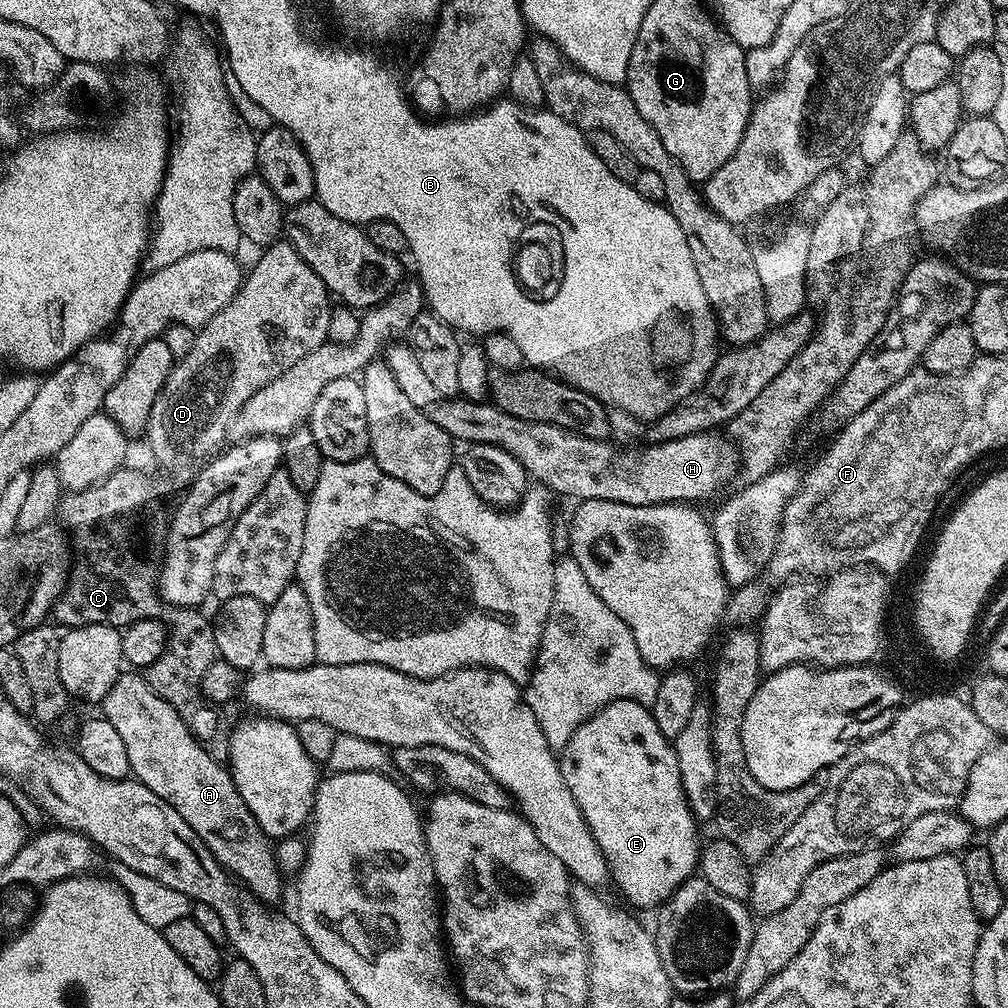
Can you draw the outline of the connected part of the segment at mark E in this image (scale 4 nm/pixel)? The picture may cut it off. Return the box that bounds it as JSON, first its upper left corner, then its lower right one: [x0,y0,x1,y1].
[559,700,702,908]

